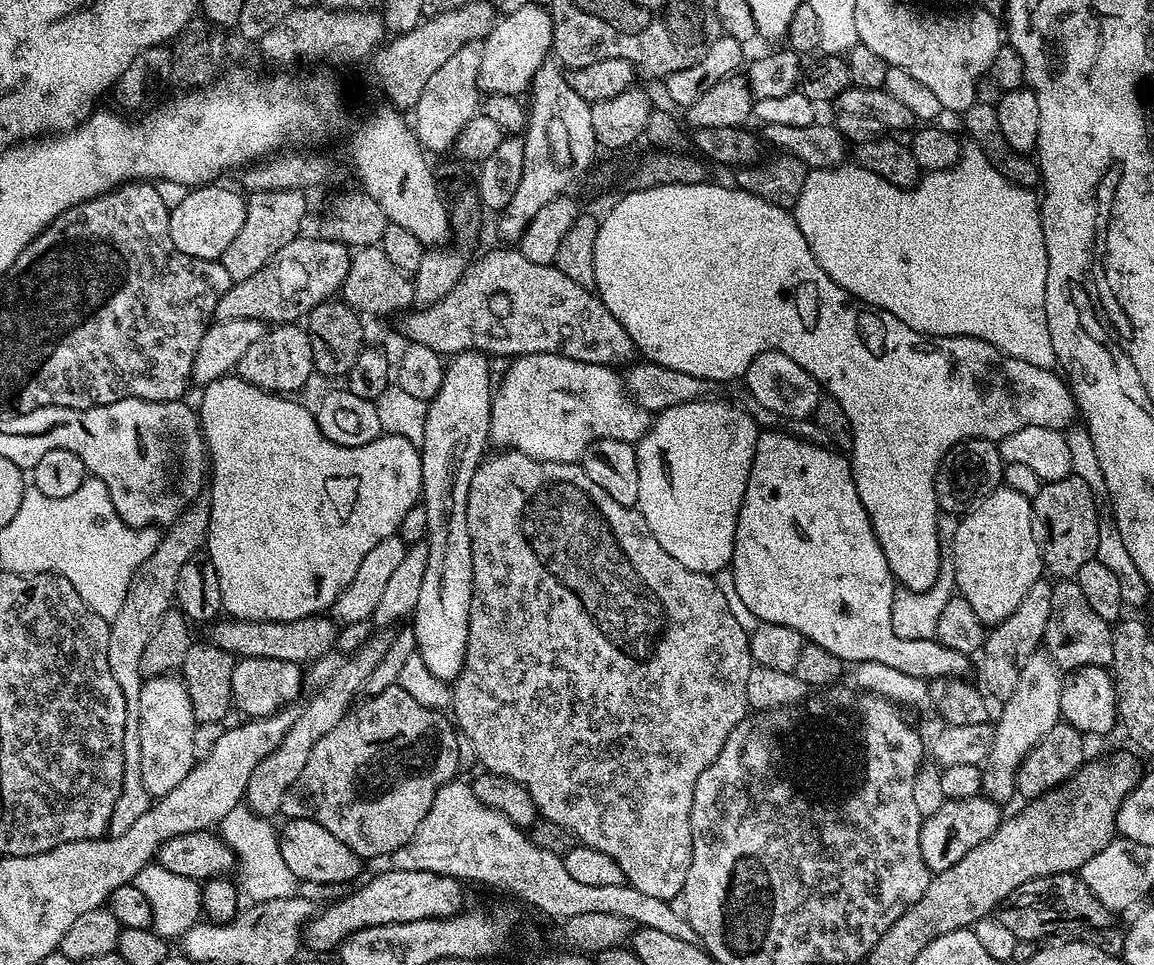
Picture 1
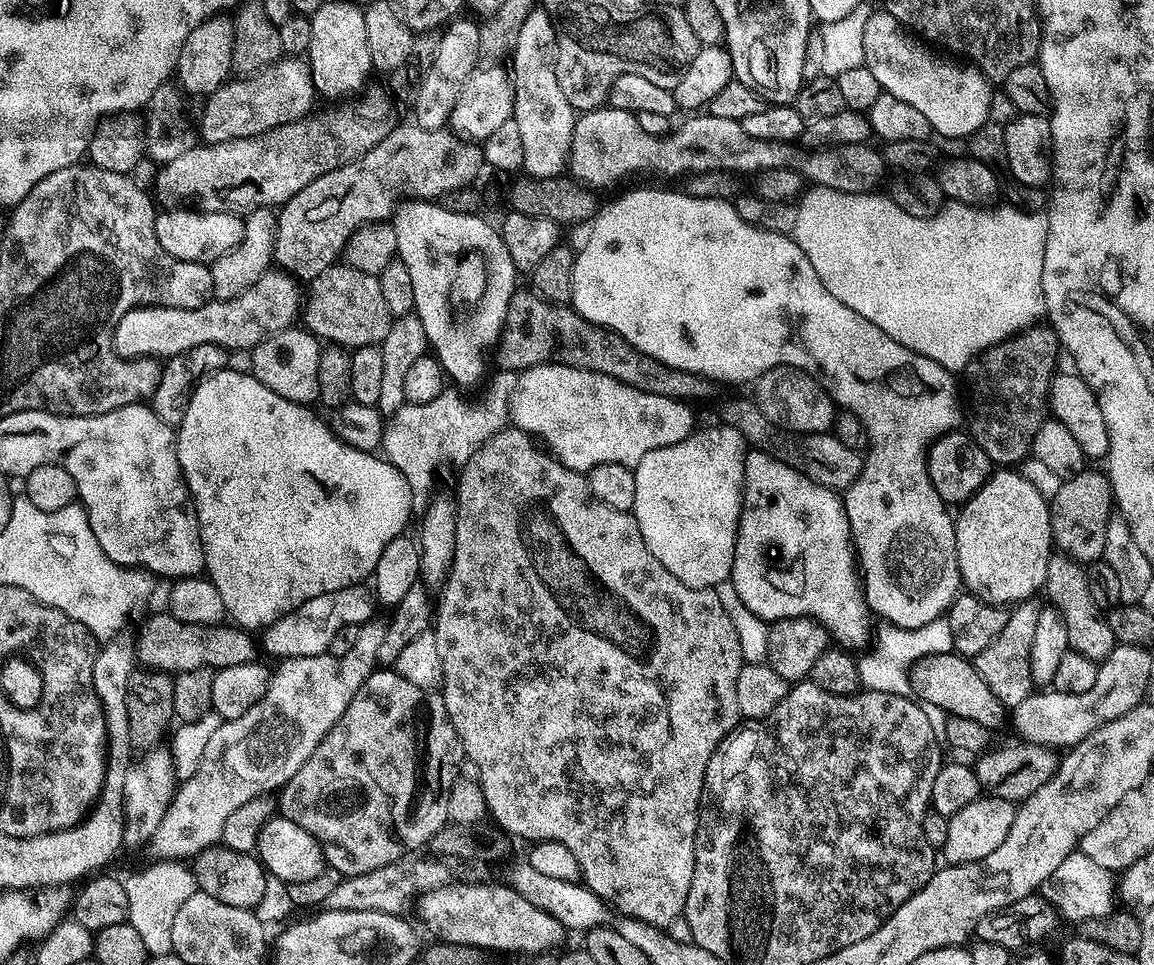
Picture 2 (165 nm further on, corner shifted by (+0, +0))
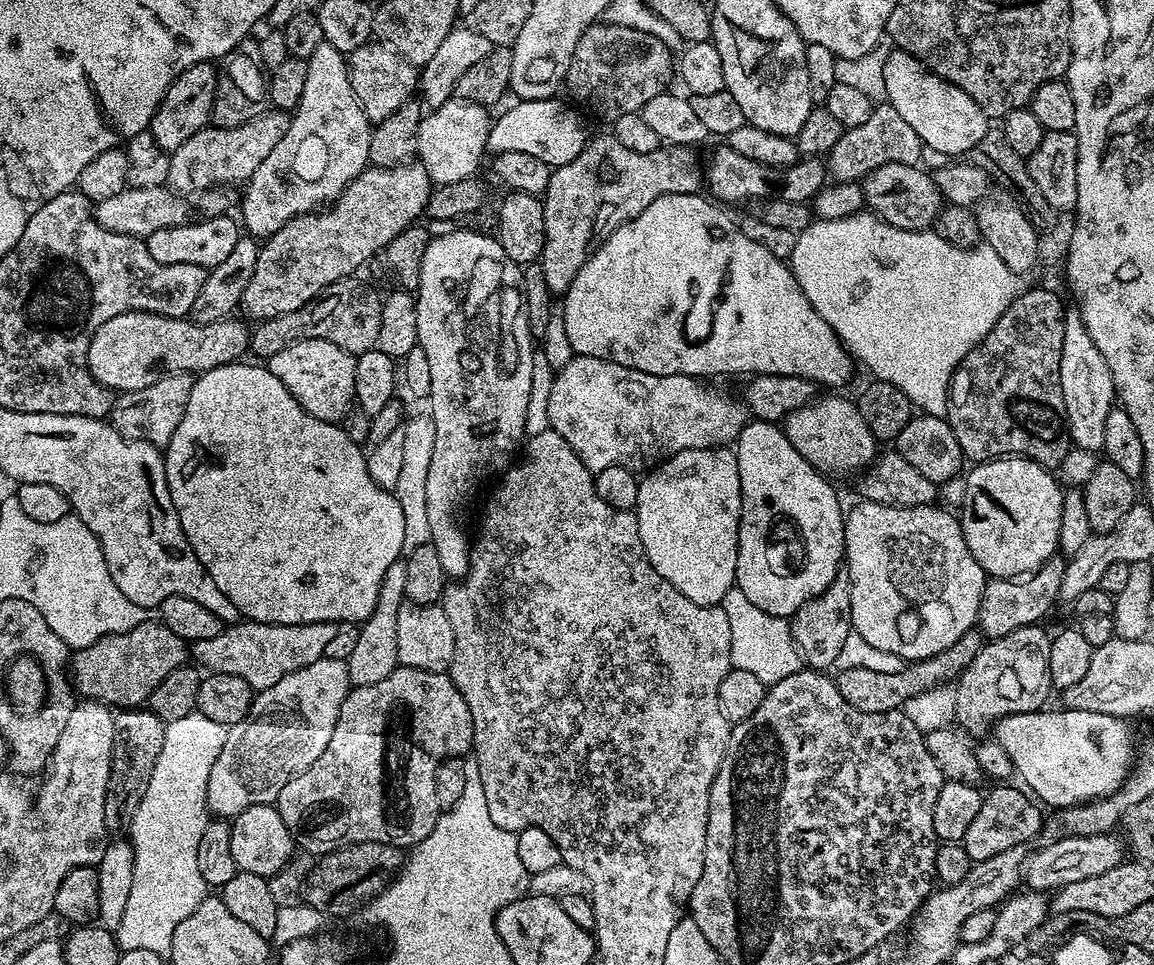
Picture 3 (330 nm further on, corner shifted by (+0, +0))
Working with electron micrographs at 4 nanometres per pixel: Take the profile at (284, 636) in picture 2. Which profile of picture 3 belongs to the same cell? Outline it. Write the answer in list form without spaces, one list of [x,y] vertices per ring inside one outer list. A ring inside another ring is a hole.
[[[253,620],[230,624],[214,638],[197,640],[191,645],[190,656],[201,669],[209,673],[238,674],[254,690],[274,686],[286,674],[310,666],[310,662],[324,659],[326,646],[334,638],[337,625],[330,622],[310,622],[309,624],[259,624]]]

